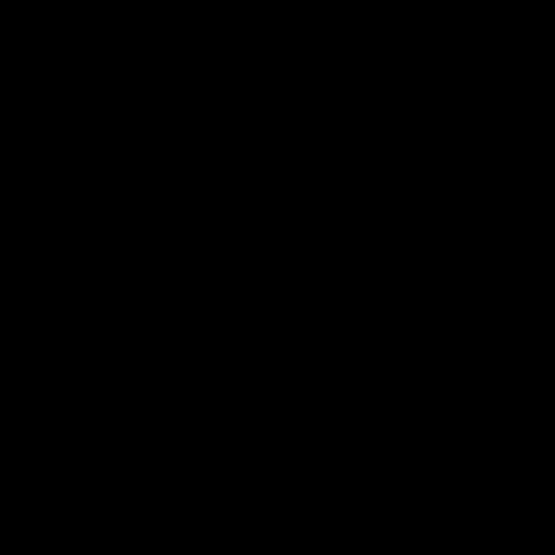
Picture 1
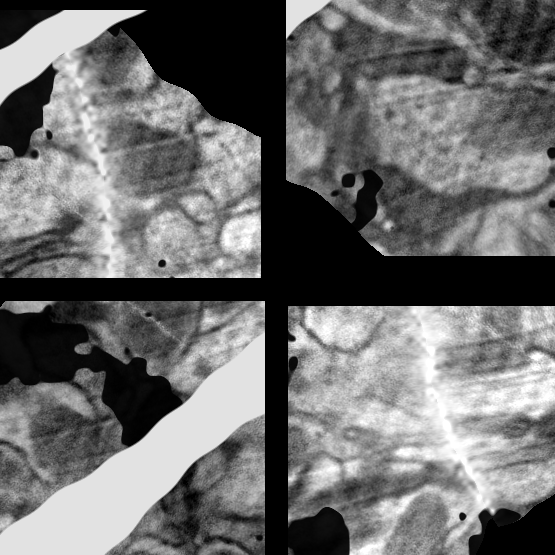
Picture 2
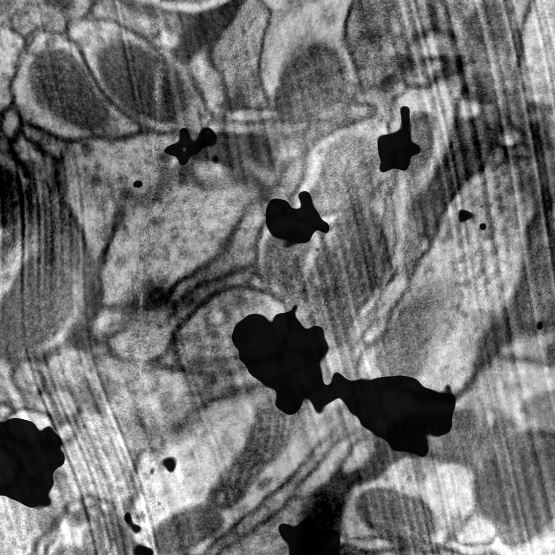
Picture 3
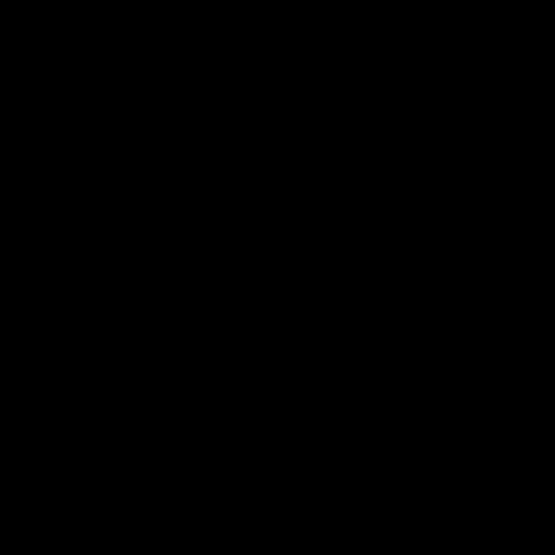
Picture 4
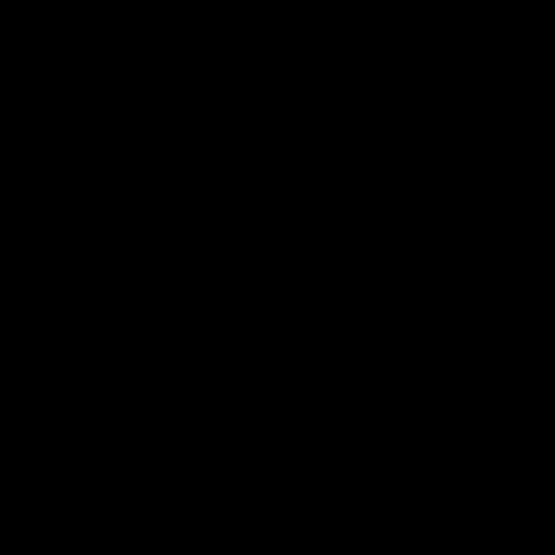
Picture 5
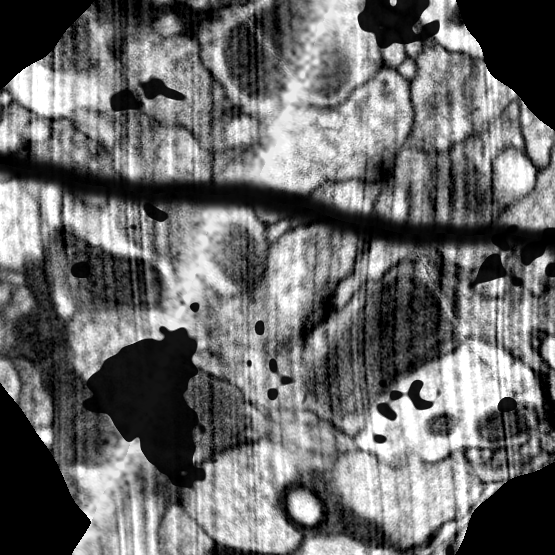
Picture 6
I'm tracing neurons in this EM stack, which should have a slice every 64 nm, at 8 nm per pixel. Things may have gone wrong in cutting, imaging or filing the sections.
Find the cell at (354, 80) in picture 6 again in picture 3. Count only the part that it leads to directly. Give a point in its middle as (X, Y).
(57, 91)

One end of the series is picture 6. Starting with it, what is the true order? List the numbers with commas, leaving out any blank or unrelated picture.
6, 2, 3

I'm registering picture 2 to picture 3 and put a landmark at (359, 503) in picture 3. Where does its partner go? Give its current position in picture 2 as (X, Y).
(437, 496)

